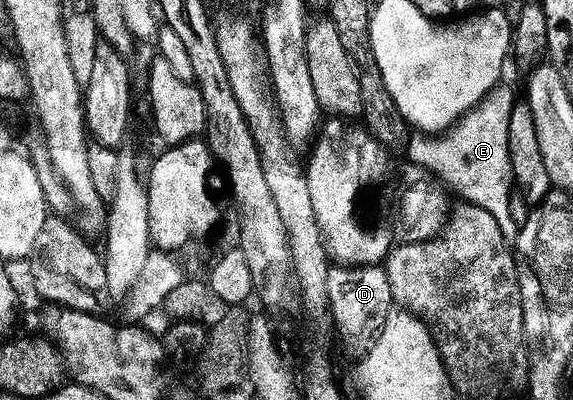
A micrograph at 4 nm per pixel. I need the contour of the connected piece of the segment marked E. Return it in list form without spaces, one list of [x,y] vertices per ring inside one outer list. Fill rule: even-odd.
[[[495,89],[486,96],[472,117],[457,120],[444,135],[424,138],[427,139],[424,142],[419,139],[420,136],[412,136],[405,153],[408,155],[408,162],[433,172],[457,197],[459,195],[463,198],[461,200],[466,204],[491,213],[499,221],[499,229],[502,230],[504,239],[511,243],[521,235],[515,221],[511,219],[510,199],[515,193],[516,179],[514,169],[511,168],[507,138],[517,97],[511,91],[501,90]],[[487,116],[489,121],[483,121]]]

